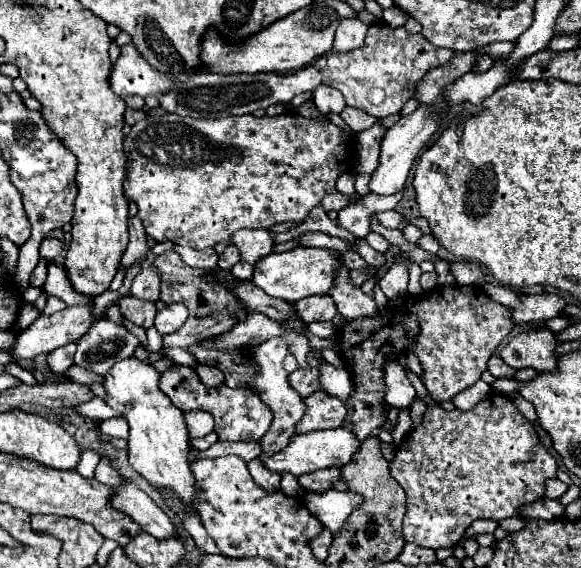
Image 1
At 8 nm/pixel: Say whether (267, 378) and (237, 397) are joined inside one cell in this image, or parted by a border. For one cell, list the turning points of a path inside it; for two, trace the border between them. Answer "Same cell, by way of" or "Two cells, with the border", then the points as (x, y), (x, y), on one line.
Two cells, with the border (253, 389), (259, 393), (262, 402), (268, 405), (273, 412), (272, 425), (261, 440)

